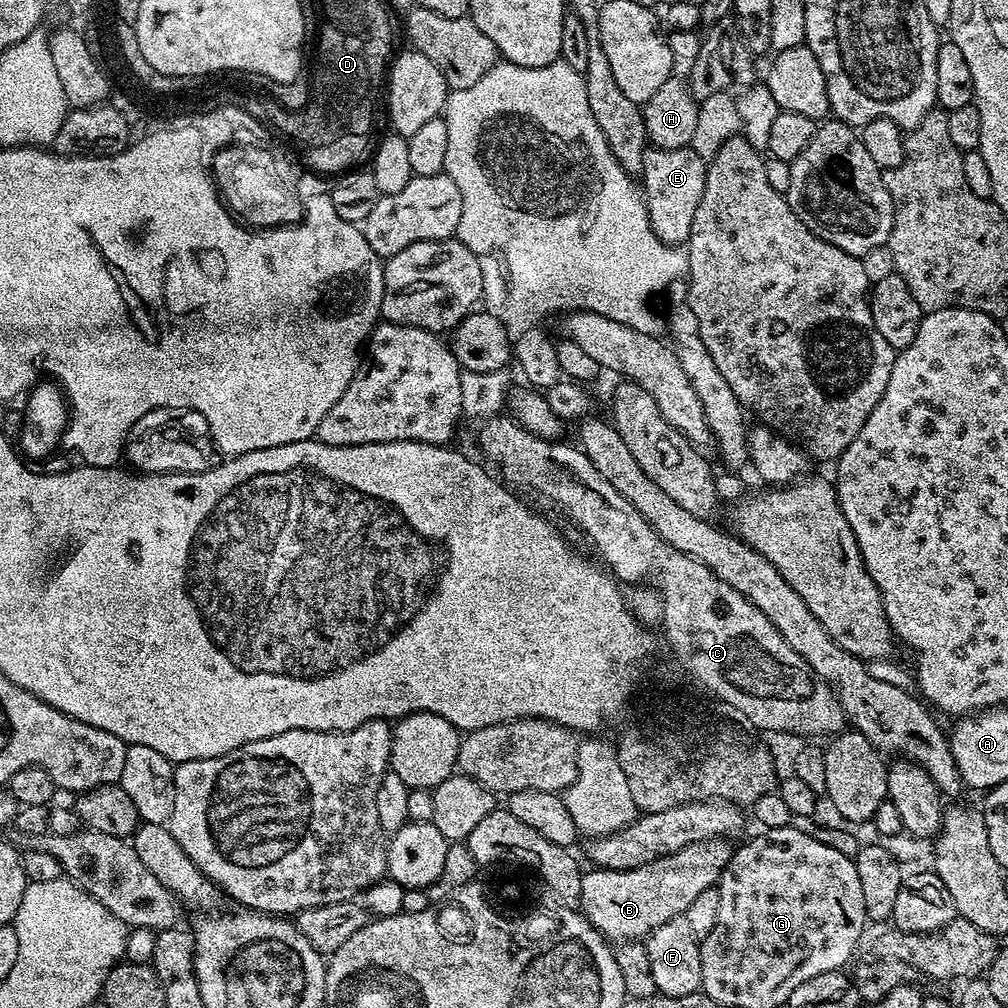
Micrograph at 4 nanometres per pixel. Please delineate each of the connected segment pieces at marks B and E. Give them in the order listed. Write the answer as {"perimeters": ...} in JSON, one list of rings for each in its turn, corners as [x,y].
{"perimeters":[[[[731,839],[699,840],[674,854],[663,856],[660,860],[650,862],[646,866],[638,866],[634,870],[593,867],[592,872],[590,870],[584,872],[579,907],[592,926],[597,928],[604,935],[604,939],[609,942],[647,938],[658,926],[670,922],[670,918],[683,916],[690,902],[694,902],[694,898],[702,894],[702,890],[719,885],[722,870],[730,862],[734,851],[734,844],[728,840]]],[[[649,147],[644,155],[642,191],[648,202],[648,217],[654,234],[662,242],[684,246],[688,243],[690,226],[694,226],[694,214],[698,202],[702,202],[702,190],[706,190],[708,166],[692,147],[666,150]]]]}

